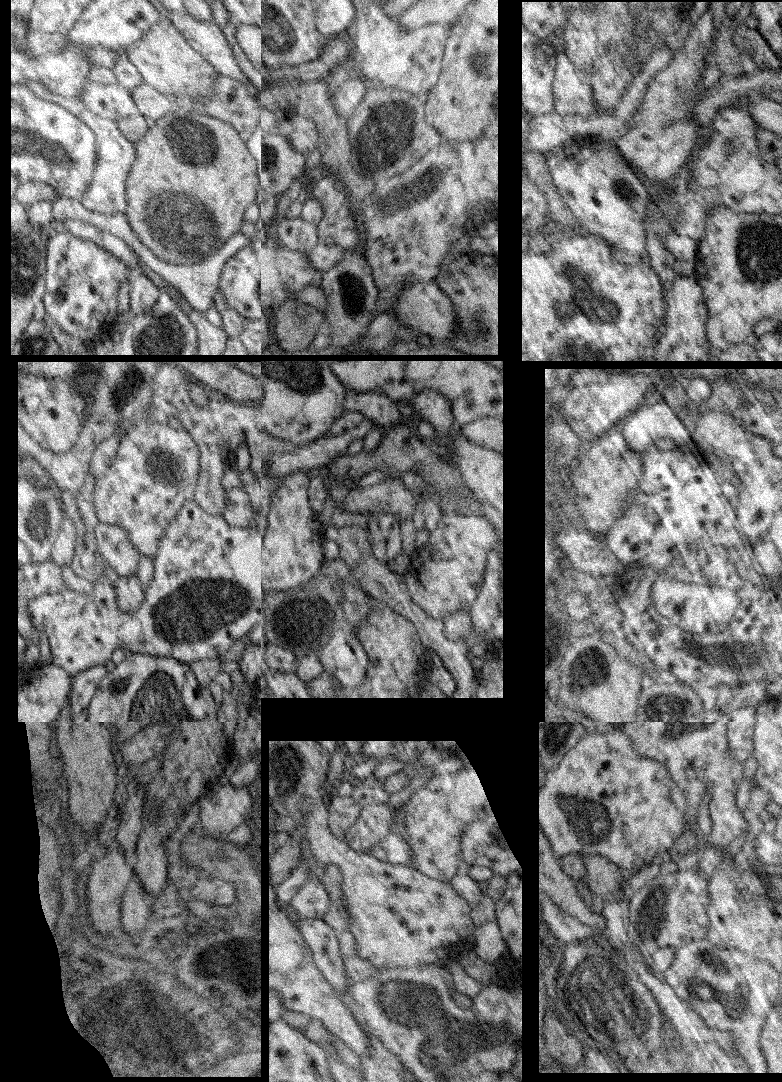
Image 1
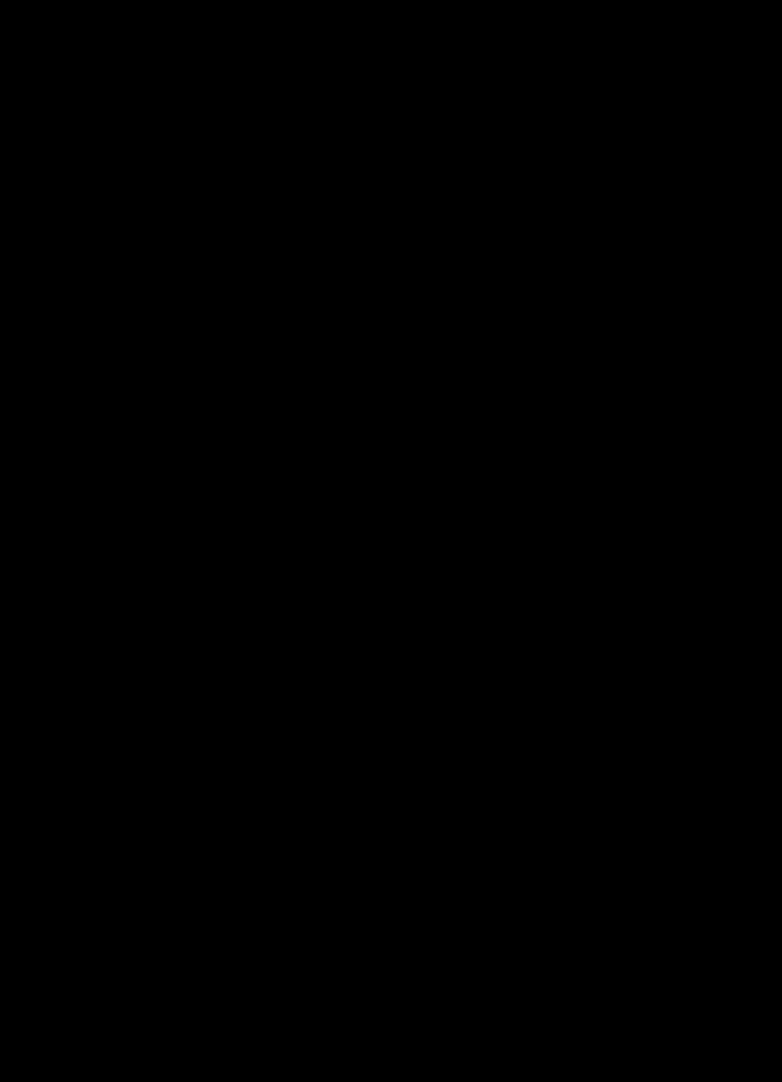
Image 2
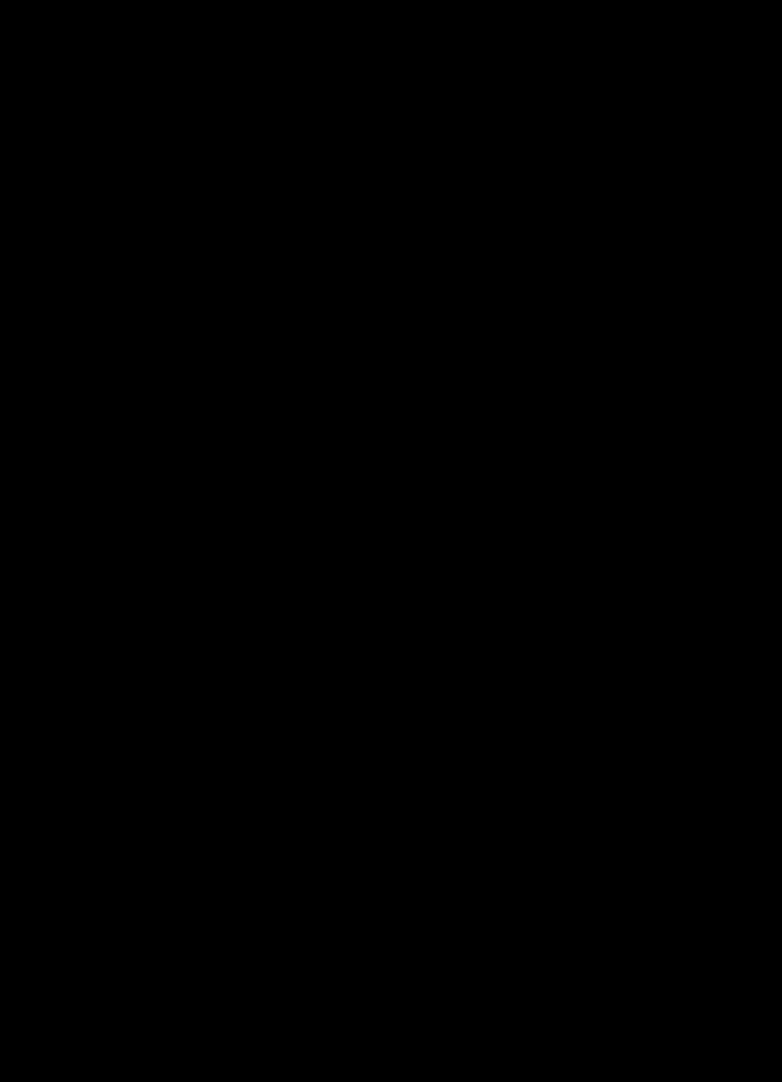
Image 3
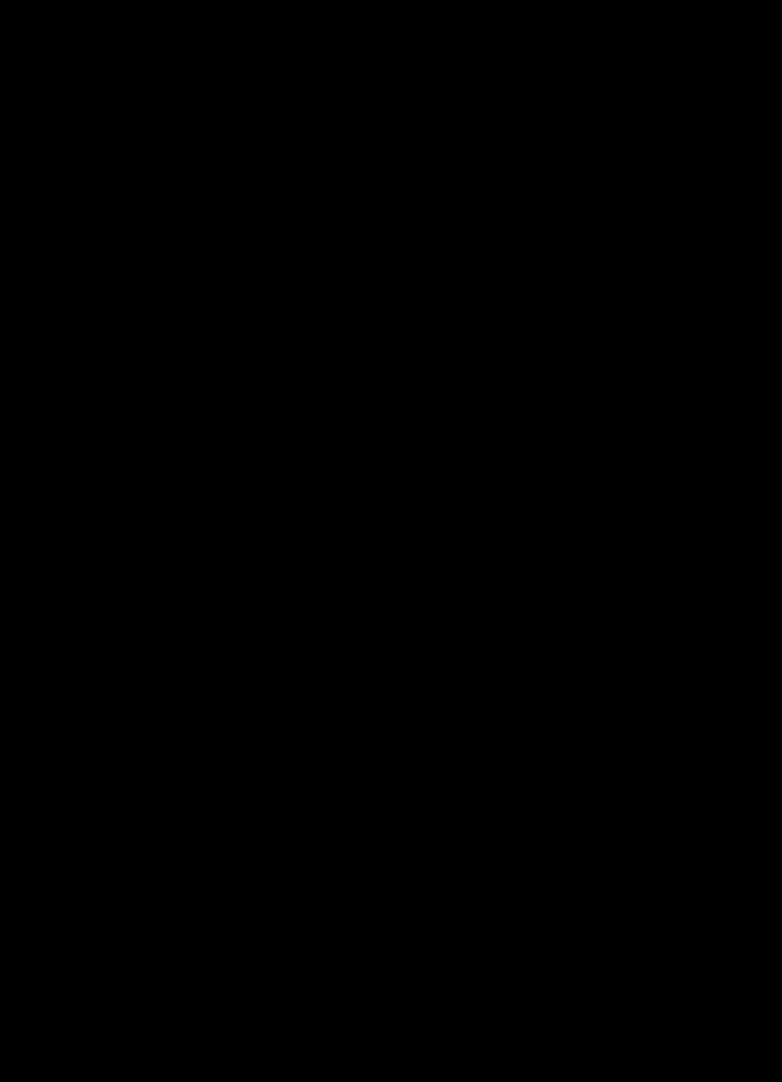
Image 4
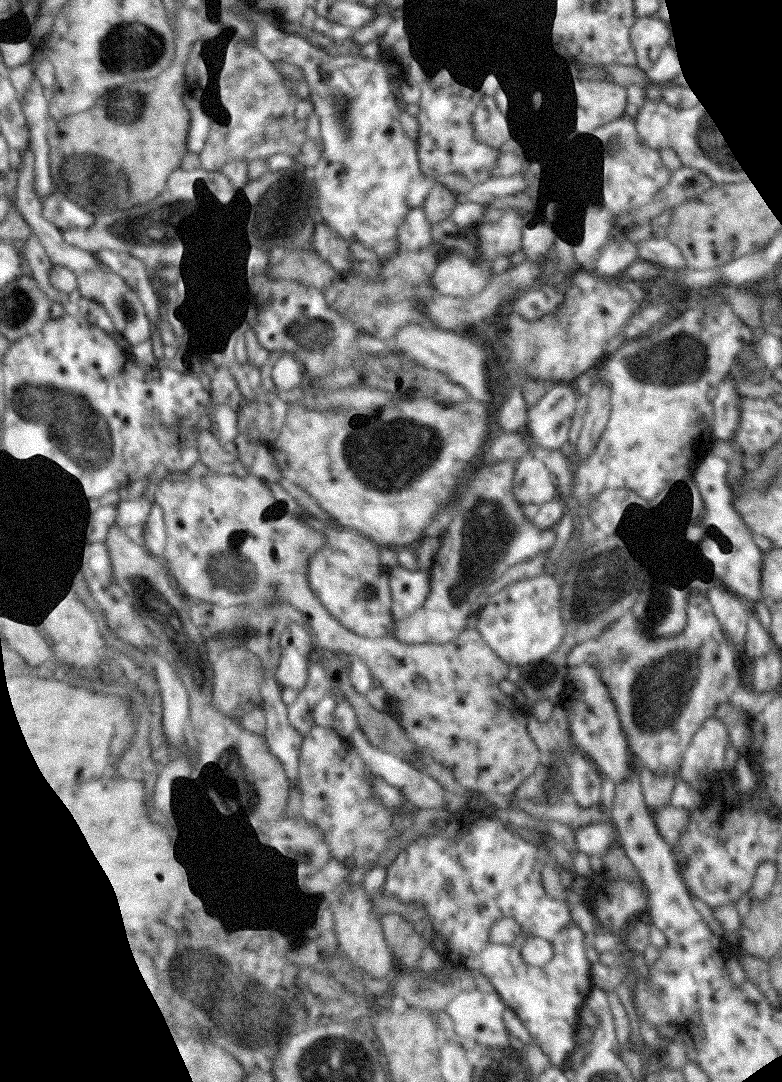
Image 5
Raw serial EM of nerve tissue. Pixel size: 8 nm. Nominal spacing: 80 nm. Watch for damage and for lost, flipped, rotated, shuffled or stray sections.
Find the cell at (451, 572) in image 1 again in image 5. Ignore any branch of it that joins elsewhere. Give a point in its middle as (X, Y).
(488, 125)

